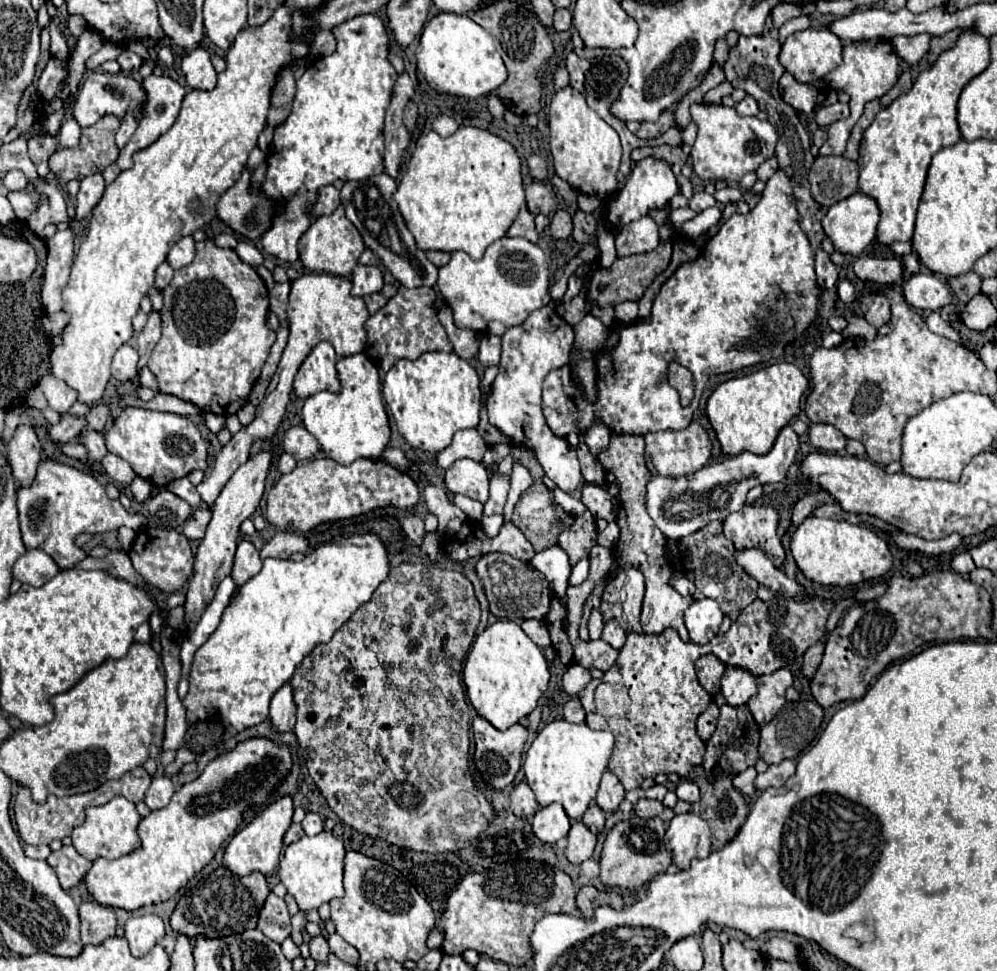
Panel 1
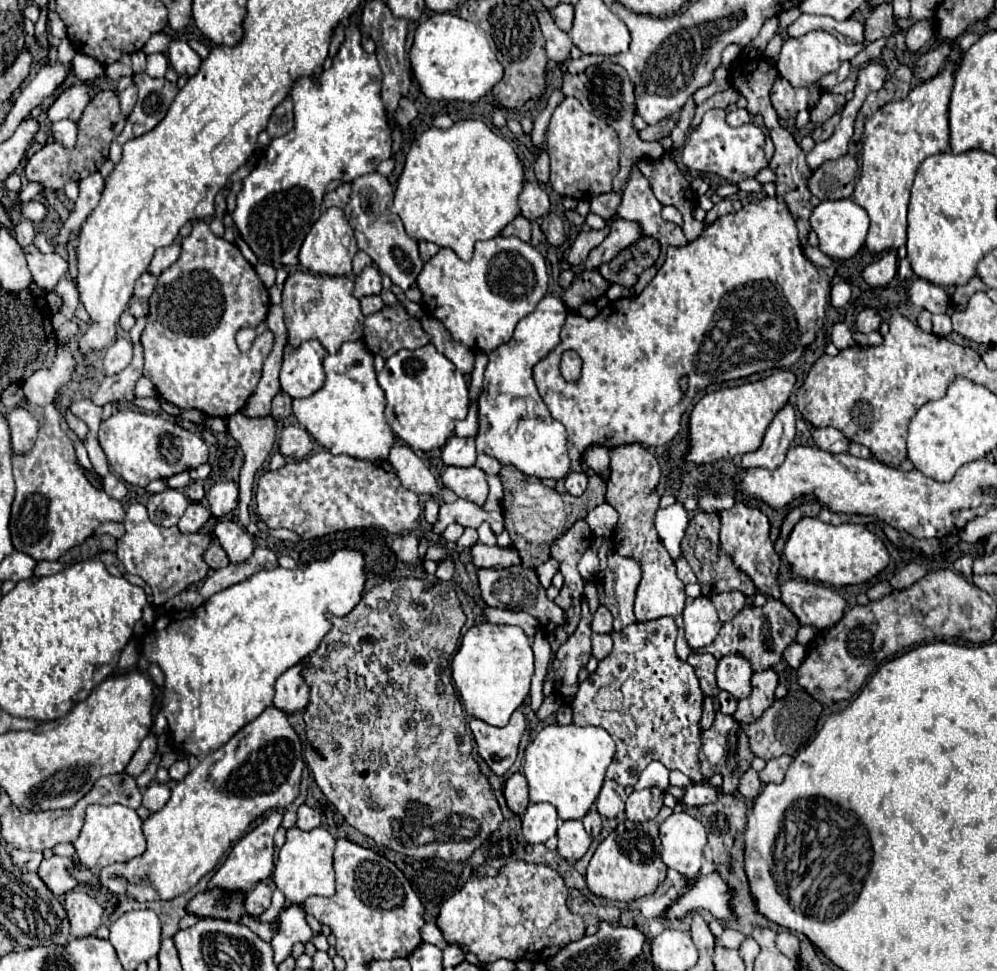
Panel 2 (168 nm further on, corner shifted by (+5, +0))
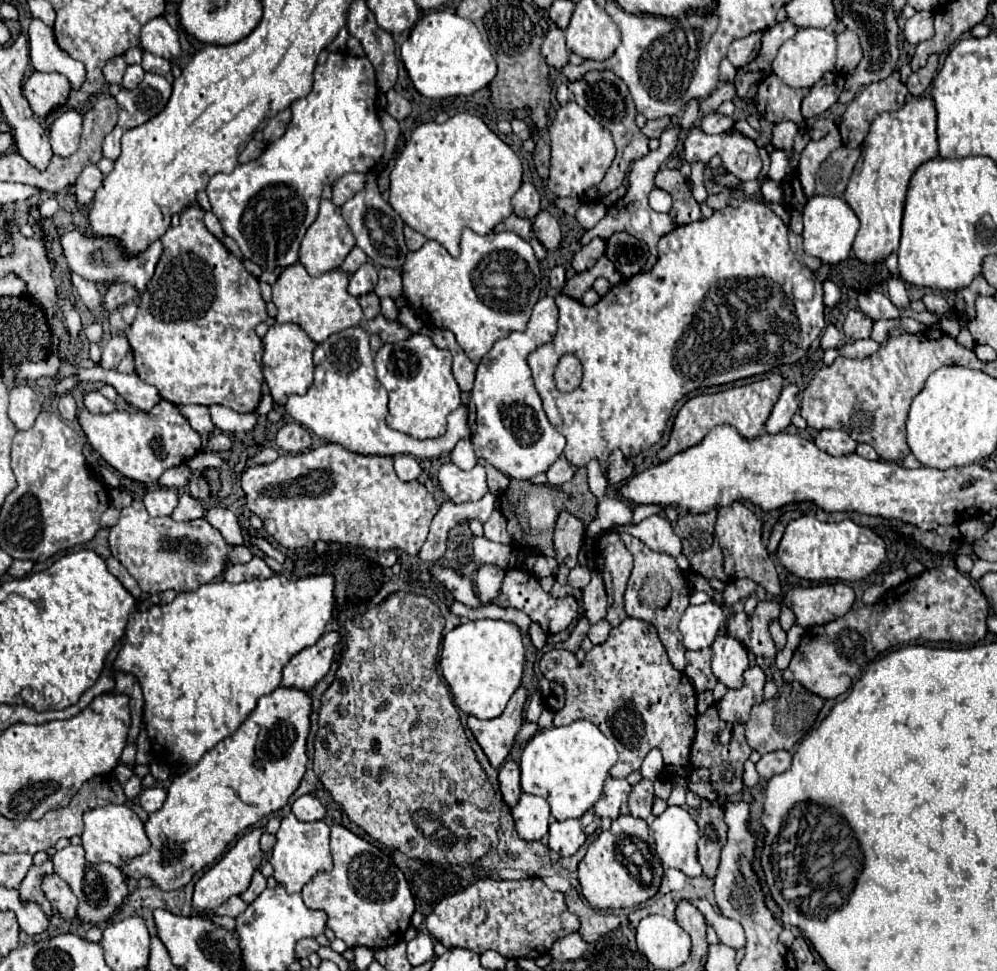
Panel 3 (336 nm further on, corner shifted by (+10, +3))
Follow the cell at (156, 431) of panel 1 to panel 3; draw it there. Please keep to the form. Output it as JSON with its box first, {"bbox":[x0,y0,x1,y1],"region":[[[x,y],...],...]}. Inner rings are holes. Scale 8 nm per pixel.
{"bbox":[78,399,202,483],"region":[[[162,399],[150,411],[114,411],[108,415],[92,415],[88,409],[80,409],[78,421],[88,437],[92,449],[118,473],[140,483],[156,483],[160,475],[176,465],[186,463],[202,449],[200,433],[190,427],[190,421],[180,409]]]}

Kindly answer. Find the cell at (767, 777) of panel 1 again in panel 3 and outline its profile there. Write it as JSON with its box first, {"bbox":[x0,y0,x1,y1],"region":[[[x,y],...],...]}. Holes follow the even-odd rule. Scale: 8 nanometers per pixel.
{"bbox":[756,751,792,779],"region":[[[772,751],[772,753],[766,753],[760,757],[760,761],[756,763],[756,771],[760,777],[770,779],[770,777],[790,769],[790,763],[792,763],[792,755],[788,751]]]}

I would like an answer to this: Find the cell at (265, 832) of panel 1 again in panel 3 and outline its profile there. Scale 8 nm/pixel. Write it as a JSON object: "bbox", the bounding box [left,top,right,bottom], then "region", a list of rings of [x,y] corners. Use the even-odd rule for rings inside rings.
{"bbox":[192,829,262,917],"region":[[[252,829],[244,837],[236,841],[236,845],[216,863],[212,865],[194,885],[194,899],[192,899],[192,911],[200,917],[206,917],[208,911],[216,911],[222,903],[226,903],[232,895],[240,895],[250,885],[250,879],[254,871],[260,867],[262,851],[260,851],[260,835],[262,829]]]}

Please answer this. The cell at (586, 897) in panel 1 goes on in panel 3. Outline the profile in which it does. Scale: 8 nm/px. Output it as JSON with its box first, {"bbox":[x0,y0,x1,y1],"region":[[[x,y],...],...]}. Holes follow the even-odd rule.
{"bbox":[566,893,620,943],"region":[[[566,893],[566,901],[568,907],[574,915],[578,915],[580,919],[580,935],[592,943],[596,939],[600,939],[602,935],[614,931],[620,925],[620,919],[616,915],[604,915],[596,909],[592,909],[582,897],[576,897],[576,893]]]}

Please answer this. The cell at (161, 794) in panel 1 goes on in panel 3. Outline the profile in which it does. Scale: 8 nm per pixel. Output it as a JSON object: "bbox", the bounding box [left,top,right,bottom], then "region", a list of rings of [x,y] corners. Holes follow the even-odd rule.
{"bbox":[140,785,166,813],"region":[[[154,785],[154,787],[148,787],[140,793],[140,805],[146,813],[154,813],[158,811],[162,805],[164,805],[164,799],[166,799],[166,791],[160,787],[160,785]]]}

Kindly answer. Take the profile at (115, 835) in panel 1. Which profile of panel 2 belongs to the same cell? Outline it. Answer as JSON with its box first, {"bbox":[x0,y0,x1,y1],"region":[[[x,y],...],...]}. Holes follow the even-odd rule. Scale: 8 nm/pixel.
{"bbox":[73,804,145,870],"region":[[[91,804],[87,808],[83,830],[79,838],[73,842],[73,846],[77,850],[79,862],[89,870],[99,870],[115,862],[127,862],[145,852],[145,836],[141,832],[141,818],[137,816],[135,810],[121,804],[111,804],[111,806]]]}

